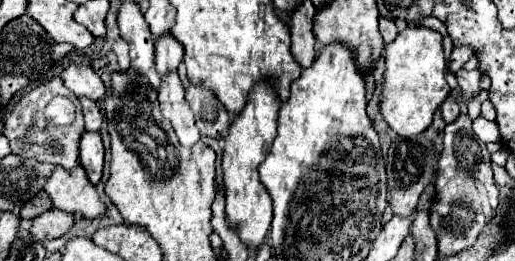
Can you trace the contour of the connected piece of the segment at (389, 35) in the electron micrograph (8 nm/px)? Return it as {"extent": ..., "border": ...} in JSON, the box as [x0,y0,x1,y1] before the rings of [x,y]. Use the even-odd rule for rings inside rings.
{"extent":[380,19,398,43],"border":[[[380,19],[380,33],[382,33],[382,37],[384,37],[384,43],[392,43],[394,39],[396,39],[396,35],[398,35],[398,29],[396,29],[396,25],[394,25],[394,21],[392,19]]]}

